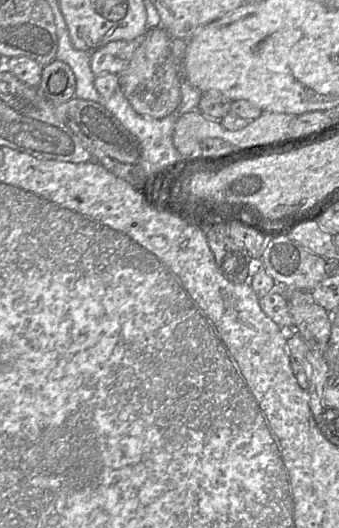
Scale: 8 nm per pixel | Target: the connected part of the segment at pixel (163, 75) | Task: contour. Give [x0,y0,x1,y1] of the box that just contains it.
[119,25,182,118]

